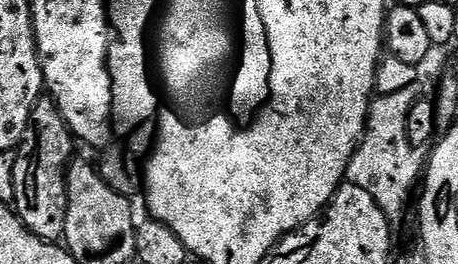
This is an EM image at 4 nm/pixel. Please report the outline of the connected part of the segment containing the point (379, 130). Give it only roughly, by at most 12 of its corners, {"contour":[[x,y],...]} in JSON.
{"contour":[[413,87],[369,104],[348,182],[390,221],[405,211],[423,155],[407,137]]}

